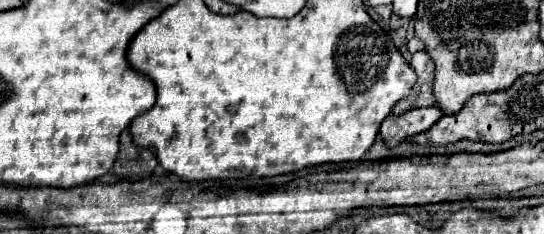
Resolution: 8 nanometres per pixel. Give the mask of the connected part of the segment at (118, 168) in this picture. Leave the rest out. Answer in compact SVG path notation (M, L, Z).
M124 130L120 136L120 154L114 164L114 172L126 180L142 180L152 174L158 160L152 150L136 146L130 130Z

